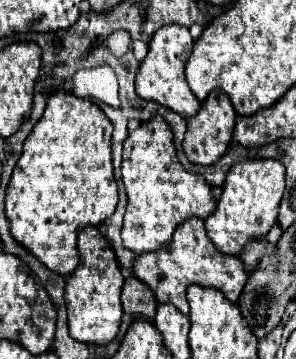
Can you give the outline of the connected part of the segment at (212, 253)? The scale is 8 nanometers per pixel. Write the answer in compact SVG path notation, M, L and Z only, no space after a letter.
M195 216L177 226L173 240L169 242L169 248L161 248L159 252L139 254L133 262L133 274L153 290L159 304L175 304L175 308L181 314L189 314L185 290L191 284L213 286L225 296L229 296L231 302L237 302L247 282L247 274L245 274L245 268L241 266L241 260L233 256L221 256L221 252L213 248L213 242L205 232L203 220Z

